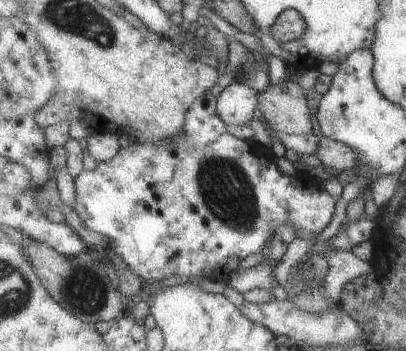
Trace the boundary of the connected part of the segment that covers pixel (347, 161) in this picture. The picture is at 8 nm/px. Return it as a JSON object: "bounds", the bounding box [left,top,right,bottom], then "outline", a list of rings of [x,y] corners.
{"bounds":[316,136,359,172],"outline":[[[325,136],[322,138],[316,156],[324,166],[337,169],[339,172],[353,170],[359,166],[359,155],[355,149]]]}

